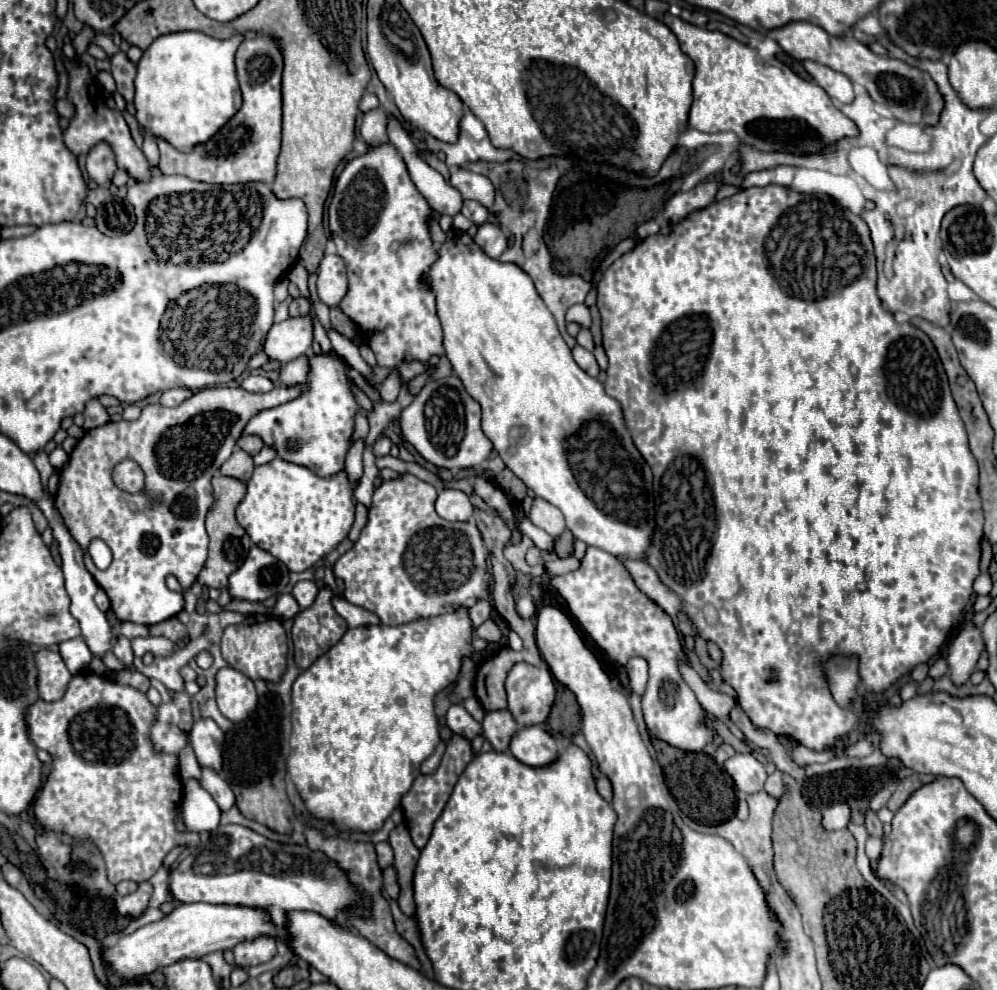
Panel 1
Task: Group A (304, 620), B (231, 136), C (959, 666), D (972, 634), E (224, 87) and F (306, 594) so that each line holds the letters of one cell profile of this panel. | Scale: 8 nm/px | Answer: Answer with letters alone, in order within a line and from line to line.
A
B
C D
E
F

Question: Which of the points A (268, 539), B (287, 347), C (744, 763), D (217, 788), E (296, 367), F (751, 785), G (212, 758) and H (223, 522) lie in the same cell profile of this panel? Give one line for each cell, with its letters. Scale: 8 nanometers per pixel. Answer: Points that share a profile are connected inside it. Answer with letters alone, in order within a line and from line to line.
A
B
C F
D
E
G
H

